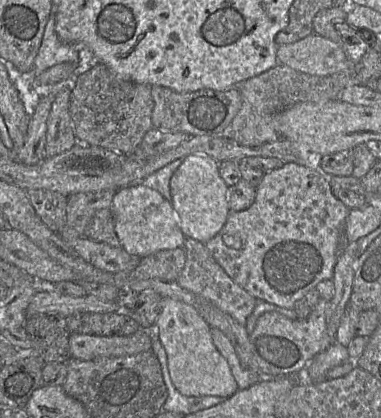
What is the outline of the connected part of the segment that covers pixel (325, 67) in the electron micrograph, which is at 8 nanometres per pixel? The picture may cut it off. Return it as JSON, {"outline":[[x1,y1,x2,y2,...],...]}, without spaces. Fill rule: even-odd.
{"outline":[[312,33,305,38,290,44,283,44,277,47,278,63,292,69,315,76,327,76,344,67,346,51,343,47,330,39]]}

